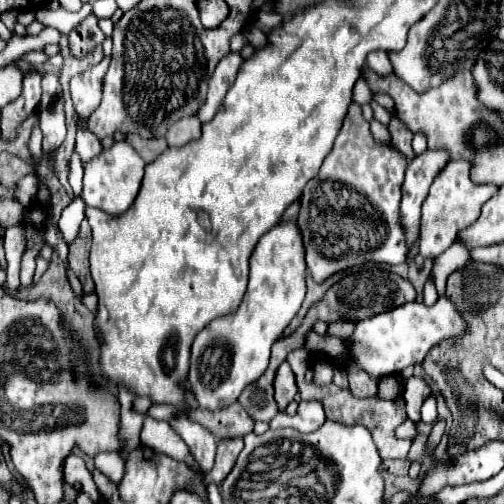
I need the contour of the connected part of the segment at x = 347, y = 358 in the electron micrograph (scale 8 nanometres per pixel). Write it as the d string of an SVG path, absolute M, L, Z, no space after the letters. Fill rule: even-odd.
M439 295L437 303L431 307L427 307L425 303L419 303L419 301L405 303L397 309L377 313L377 317L357 321L353 335L349 339L345 339L345 353L341 357L327 359L321 355L313 355L313 361L311 361L311 369L315 373L313 383L331 385L335 371L339 367L351 367L351 365L365 369L365 373L369 373L373 379L397 375L405 367L421 365L425 355L441 341L453 339L453 337L463 337L465 329L469 329L465 315L453 305L453 301L449 301L447 295Z

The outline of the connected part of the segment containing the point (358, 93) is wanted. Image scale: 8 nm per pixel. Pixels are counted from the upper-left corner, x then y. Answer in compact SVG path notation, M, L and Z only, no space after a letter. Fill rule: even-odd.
M359 77L357 85L355 85L355 89L353 89L353 101L355 101L357 105L363 105L363 103L369 103L371 97L373 97L373 93L371 93L369 85L365 83L363 77Z

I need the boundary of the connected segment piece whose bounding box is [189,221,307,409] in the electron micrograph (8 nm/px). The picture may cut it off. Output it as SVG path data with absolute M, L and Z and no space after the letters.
M295 221L279 223L259 239L249 259L249 285L237 313L211 321L193 341L189 385L199 407L223 409L231 405L267 369L271 345L283 335L305 299L303 257L305 249Z

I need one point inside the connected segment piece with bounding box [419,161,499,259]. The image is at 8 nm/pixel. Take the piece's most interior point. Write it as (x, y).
(454, 201)

